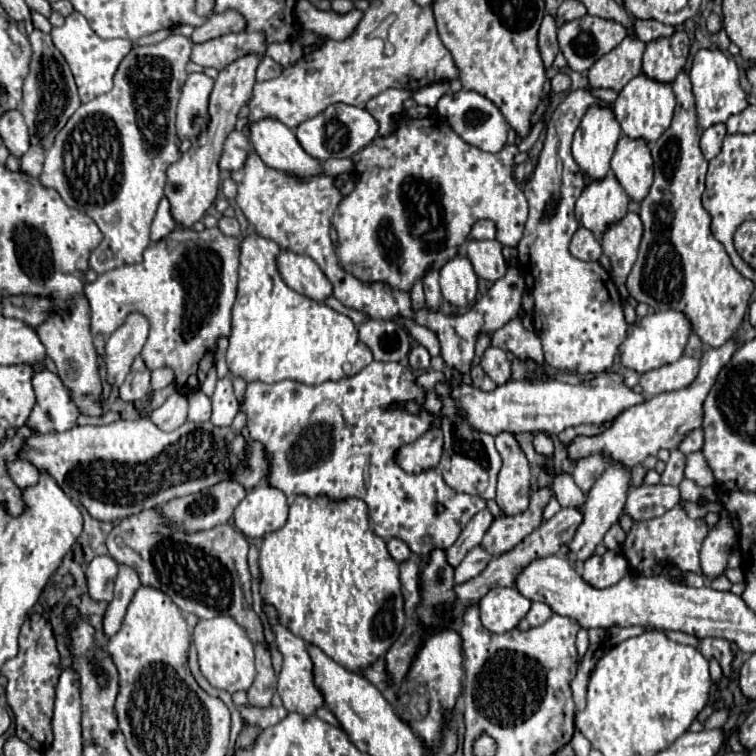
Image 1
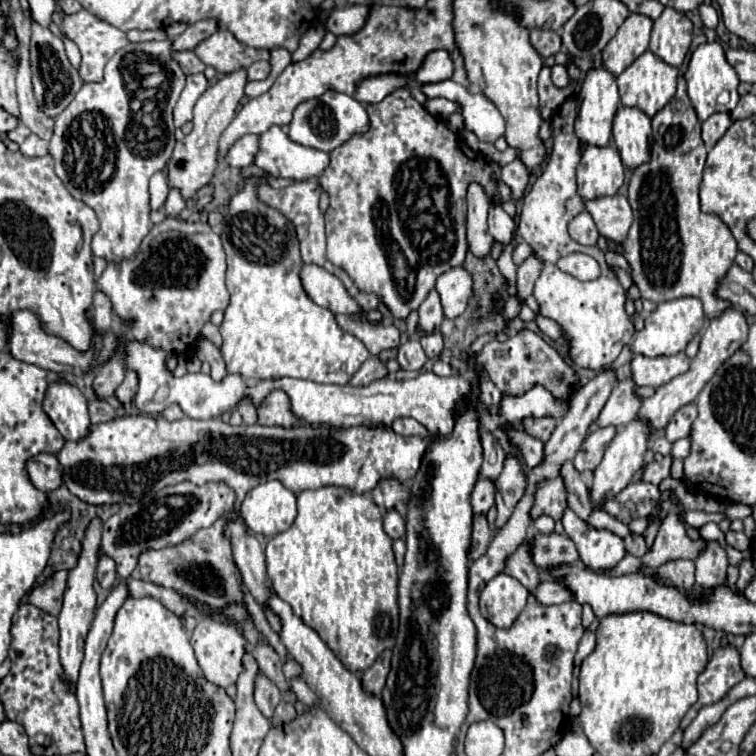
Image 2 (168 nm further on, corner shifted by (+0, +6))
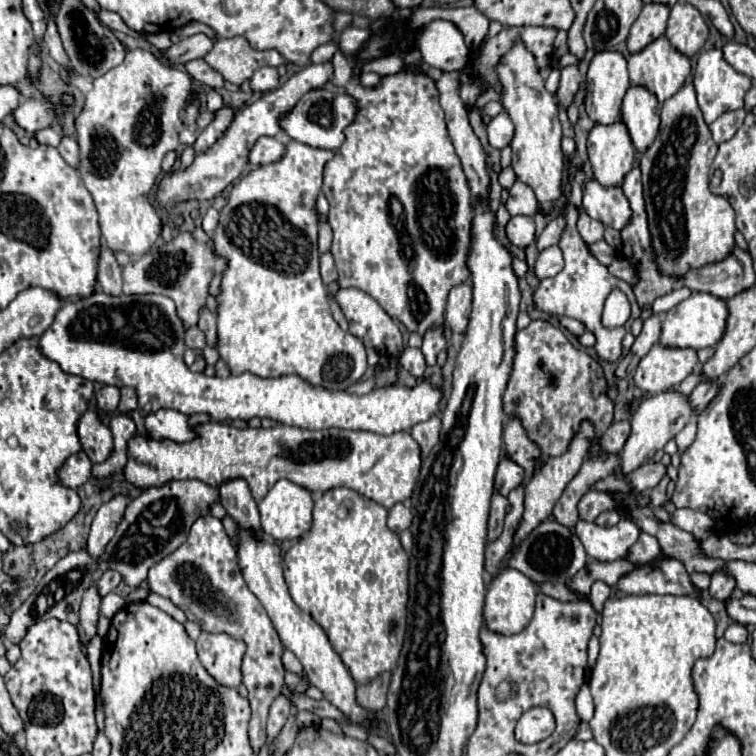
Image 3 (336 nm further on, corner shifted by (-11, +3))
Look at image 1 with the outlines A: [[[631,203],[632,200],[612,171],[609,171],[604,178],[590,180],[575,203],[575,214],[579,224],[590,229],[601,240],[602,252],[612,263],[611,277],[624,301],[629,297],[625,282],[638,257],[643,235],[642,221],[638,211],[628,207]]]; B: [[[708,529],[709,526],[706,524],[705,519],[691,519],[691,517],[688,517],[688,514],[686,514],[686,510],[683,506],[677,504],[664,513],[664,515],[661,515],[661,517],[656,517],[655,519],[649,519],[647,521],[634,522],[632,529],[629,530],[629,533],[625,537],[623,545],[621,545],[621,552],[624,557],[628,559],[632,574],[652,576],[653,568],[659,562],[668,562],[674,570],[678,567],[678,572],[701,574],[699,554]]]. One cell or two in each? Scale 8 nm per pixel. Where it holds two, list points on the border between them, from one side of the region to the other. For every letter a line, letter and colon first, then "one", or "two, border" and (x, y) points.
A: two, border (631, 210), (612, 222), (601, 233), (600, 238)
B: one

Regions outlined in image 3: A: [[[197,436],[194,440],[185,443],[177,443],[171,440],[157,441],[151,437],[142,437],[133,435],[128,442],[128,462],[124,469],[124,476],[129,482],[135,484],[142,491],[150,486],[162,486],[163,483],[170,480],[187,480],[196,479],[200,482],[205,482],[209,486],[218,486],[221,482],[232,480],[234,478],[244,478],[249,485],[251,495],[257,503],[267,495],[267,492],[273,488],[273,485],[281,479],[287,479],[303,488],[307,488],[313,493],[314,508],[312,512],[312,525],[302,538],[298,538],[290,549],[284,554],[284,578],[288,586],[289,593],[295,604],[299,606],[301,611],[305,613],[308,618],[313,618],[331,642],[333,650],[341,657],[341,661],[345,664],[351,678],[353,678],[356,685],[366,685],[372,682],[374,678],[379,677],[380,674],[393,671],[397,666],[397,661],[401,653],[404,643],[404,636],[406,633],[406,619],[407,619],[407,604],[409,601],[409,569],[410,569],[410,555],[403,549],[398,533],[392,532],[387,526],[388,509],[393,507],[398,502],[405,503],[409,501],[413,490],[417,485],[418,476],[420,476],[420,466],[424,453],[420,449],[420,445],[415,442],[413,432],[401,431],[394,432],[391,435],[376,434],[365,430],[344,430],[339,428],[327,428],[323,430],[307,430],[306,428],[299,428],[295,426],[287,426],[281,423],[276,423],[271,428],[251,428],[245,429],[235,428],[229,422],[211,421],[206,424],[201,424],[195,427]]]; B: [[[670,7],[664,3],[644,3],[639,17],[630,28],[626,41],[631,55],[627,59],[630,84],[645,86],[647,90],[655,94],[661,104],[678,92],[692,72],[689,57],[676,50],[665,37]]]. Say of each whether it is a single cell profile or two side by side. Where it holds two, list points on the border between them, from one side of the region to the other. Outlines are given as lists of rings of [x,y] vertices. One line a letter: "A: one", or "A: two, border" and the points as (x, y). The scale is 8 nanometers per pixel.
A: two, border (313, 494), (325, 491), (336, 485), (345, 485), (377, 501), (387, 509)
B: two, border (664, 35), (659, 35), (640, 50), (630, 54)

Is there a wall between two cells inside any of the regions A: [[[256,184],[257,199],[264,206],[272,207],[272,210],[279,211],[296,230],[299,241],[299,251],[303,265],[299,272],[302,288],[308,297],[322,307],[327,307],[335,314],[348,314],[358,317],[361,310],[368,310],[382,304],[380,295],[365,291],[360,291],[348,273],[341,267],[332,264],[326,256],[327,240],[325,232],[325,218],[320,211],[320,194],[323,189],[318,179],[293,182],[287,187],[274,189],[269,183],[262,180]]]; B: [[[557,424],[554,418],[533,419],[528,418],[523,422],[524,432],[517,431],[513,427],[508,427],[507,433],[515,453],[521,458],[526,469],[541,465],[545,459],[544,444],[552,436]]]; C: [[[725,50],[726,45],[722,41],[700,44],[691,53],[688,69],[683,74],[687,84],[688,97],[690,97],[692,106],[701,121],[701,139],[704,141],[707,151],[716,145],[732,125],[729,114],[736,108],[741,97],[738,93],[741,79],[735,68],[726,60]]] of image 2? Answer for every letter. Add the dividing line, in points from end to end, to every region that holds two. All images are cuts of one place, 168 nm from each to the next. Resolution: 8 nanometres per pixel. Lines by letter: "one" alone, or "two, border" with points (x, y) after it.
A: two, border (303, 263), (313, 262), (331, 272), (361, 309)
B: two, border (524, 432), (536, 436), (545, 443)
C: two, border (728, 114), (723, 111), (716, 112), (710, 114), (701, 122)

